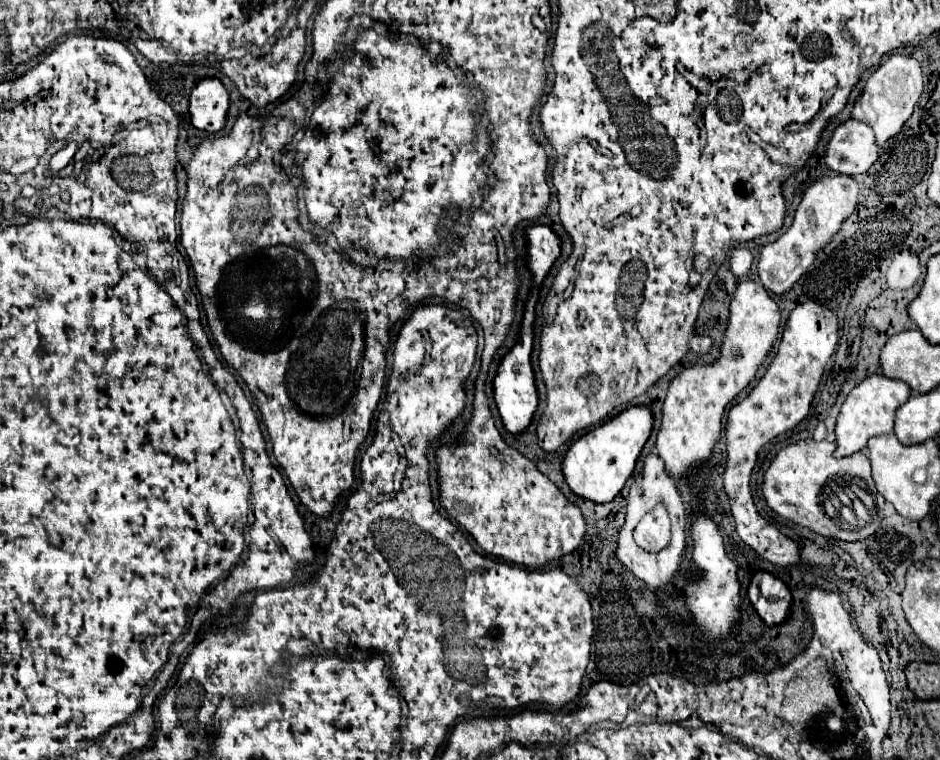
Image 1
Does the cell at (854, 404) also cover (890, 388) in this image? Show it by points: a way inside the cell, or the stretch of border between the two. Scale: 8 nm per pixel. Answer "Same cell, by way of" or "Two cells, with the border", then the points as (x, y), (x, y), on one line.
Same cell, by way of (869, 404)

